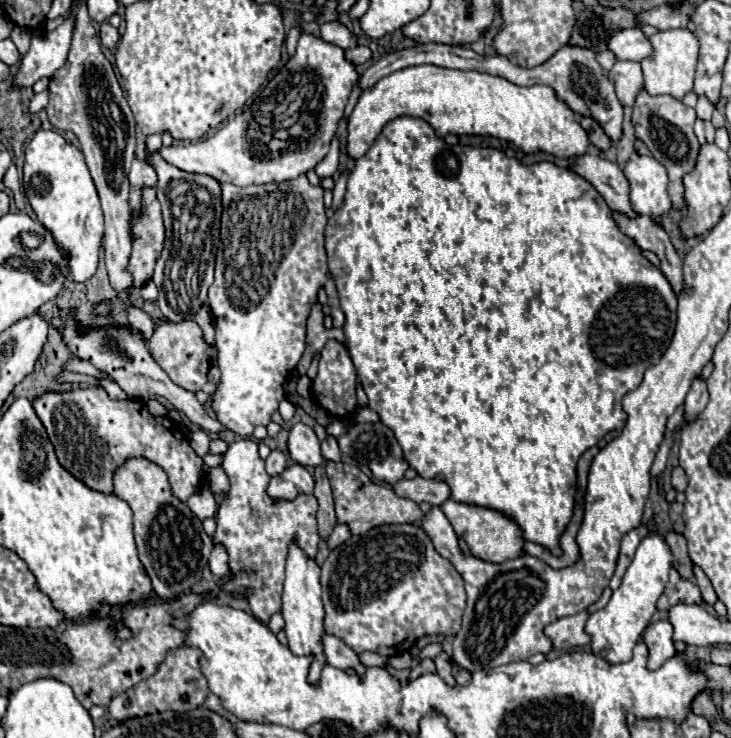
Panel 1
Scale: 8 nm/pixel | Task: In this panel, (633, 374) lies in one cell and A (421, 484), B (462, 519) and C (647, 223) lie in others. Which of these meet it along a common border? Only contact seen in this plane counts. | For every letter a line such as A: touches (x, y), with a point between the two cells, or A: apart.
A: touches (437, 479)
B: touches (492, 509)
C: touches (625, 233)

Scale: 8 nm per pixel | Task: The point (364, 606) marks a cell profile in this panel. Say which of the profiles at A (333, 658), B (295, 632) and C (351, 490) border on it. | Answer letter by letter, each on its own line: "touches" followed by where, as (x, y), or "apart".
A: touches (342, 640)
B: touches (321, 599)
C: touches (383, 524)

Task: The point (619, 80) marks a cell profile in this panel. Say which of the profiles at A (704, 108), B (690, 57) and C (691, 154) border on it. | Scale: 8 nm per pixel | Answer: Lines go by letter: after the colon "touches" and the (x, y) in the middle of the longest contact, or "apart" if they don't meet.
A: apart
B: touches (642, 75)
C: touches (635, 97)

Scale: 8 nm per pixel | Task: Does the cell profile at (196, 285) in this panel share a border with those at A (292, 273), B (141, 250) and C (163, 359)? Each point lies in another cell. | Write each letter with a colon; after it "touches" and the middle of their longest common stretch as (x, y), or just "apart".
A: touches (218, 242)
B: touches (156, 261)
C: touches (180, 321)

